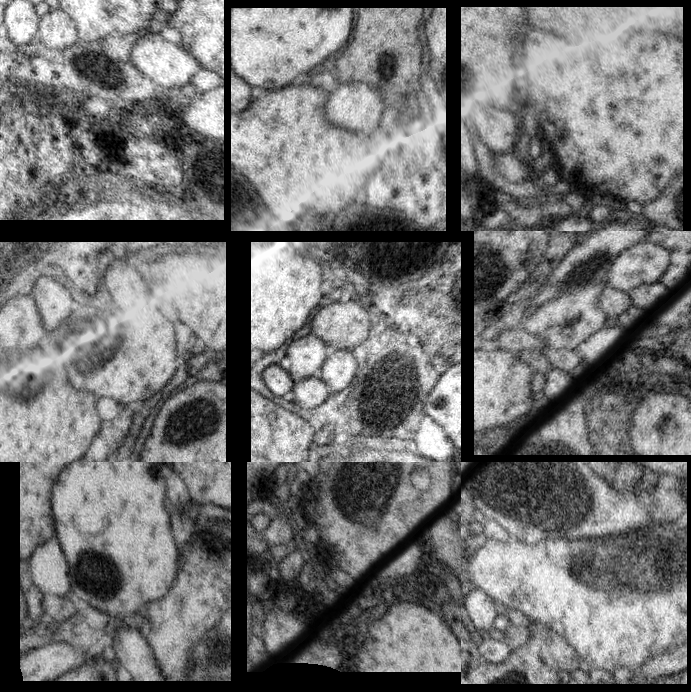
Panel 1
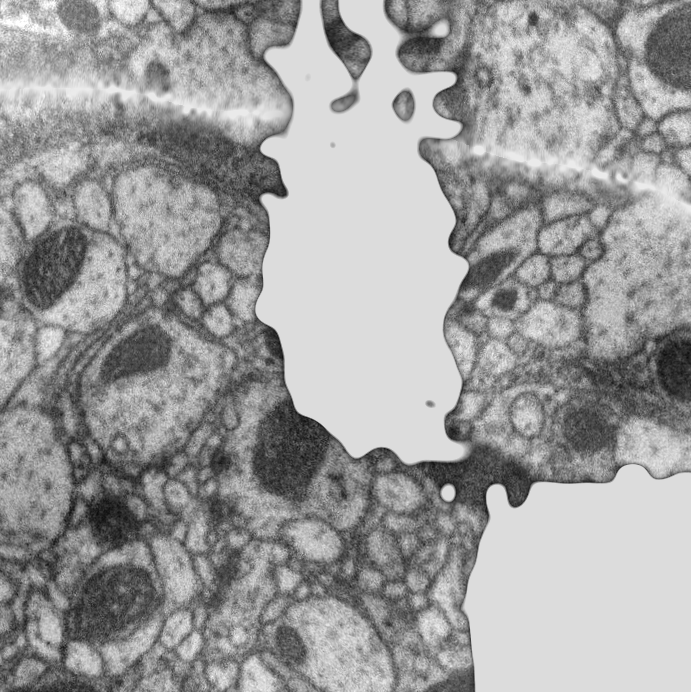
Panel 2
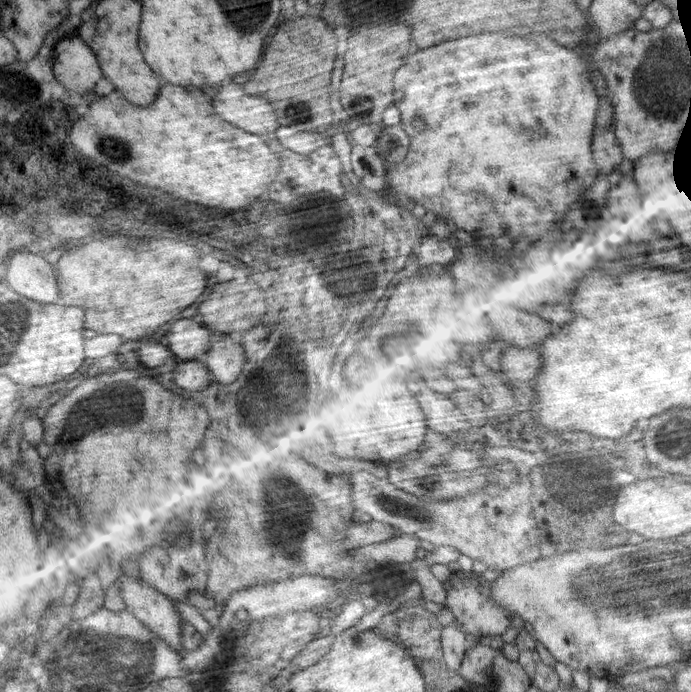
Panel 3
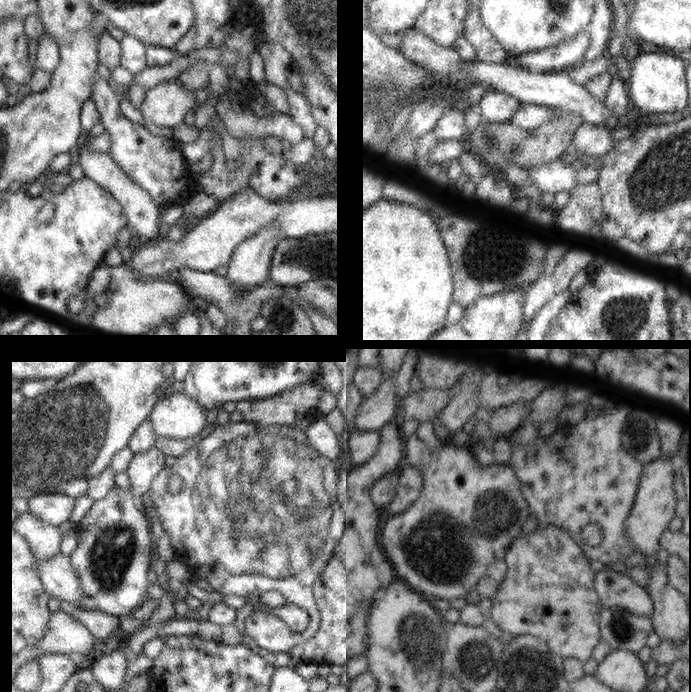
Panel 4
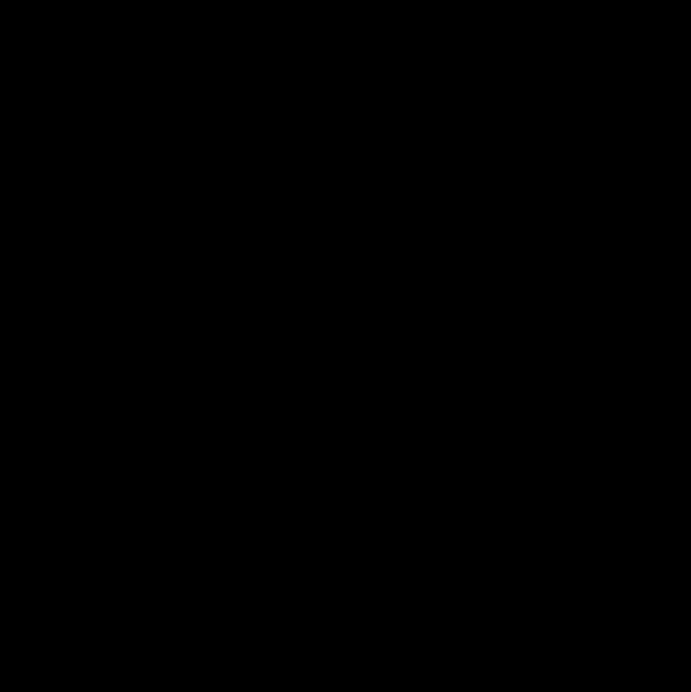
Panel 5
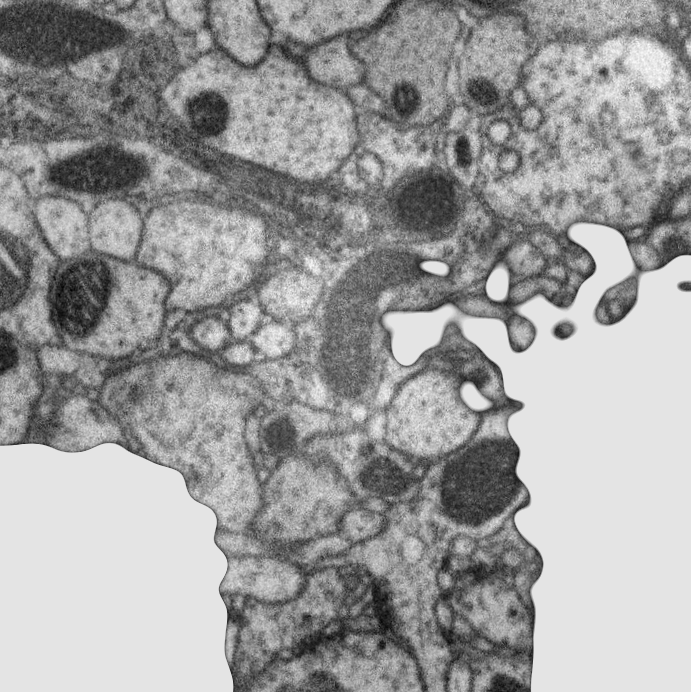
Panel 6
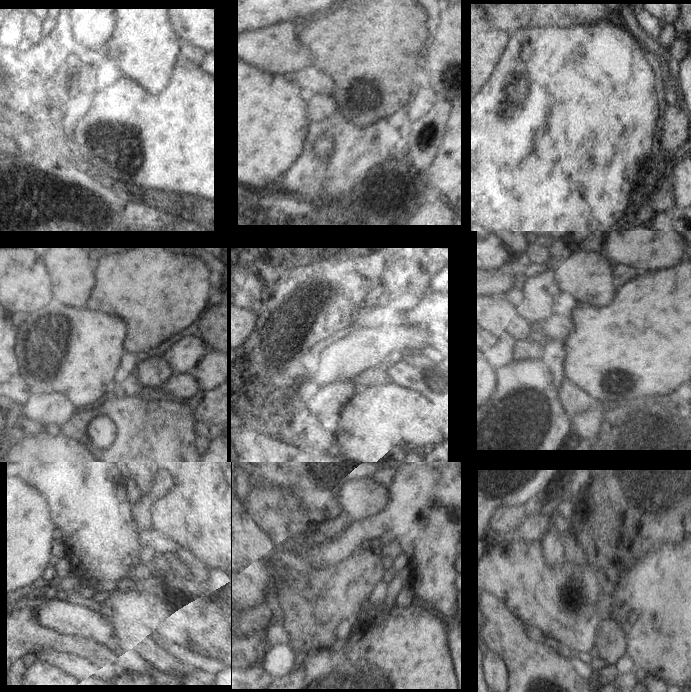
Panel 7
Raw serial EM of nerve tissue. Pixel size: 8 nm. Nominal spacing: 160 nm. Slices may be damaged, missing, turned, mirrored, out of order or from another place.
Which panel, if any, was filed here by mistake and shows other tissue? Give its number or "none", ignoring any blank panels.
4

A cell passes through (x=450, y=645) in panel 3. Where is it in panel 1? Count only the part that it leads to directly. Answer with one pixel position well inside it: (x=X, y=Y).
(x=481, y=610)

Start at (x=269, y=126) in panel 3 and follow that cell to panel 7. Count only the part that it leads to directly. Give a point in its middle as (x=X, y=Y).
(x=276, y=49)

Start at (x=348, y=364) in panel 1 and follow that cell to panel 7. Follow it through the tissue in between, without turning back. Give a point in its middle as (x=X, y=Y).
(x=213, y=370)

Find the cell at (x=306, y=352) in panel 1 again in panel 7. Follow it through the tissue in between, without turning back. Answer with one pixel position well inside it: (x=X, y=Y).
(x=187, y=353)

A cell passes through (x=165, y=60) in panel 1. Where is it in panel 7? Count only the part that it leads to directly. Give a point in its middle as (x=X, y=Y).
(x=93, y=16)

